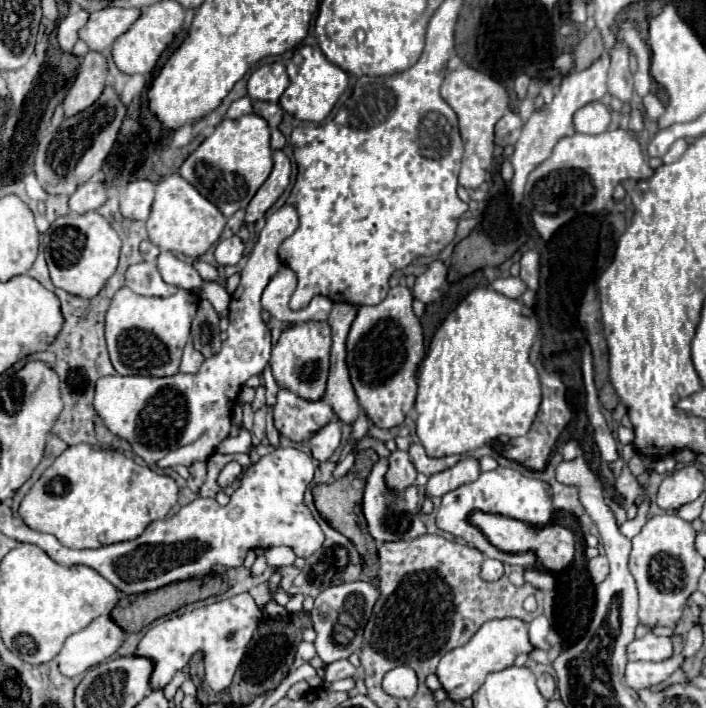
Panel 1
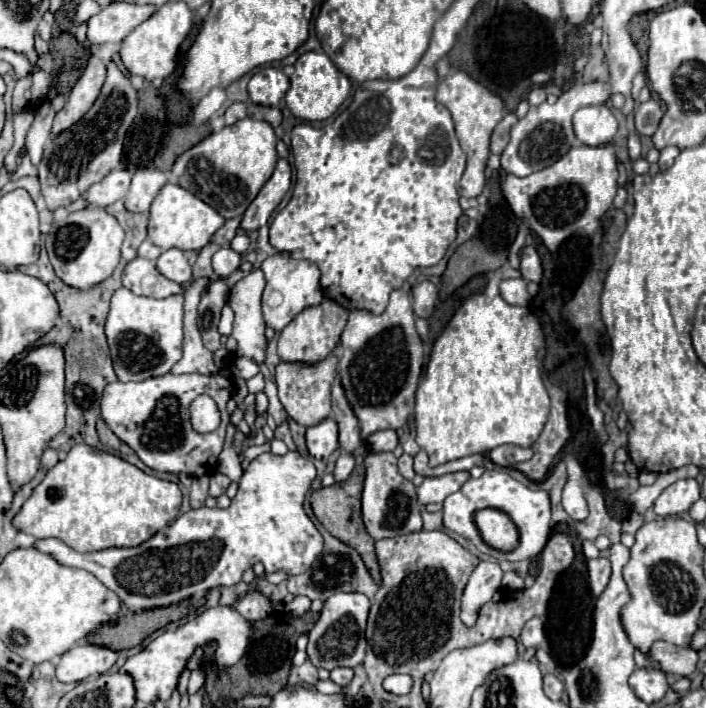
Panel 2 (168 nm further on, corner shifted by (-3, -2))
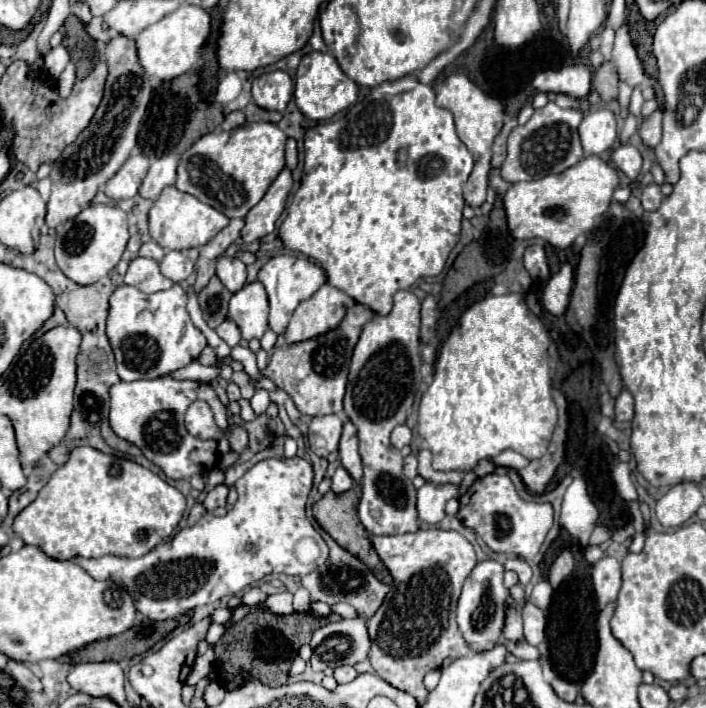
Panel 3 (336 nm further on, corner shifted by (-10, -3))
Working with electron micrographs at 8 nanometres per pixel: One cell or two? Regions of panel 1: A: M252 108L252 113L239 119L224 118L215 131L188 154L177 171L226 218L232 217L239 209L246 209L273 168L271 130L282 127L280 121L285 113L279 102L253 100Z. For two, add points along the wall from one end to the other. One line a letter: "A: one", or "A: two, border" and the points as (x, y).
A: two, border (252, 112), (255, 112), (271, 129)

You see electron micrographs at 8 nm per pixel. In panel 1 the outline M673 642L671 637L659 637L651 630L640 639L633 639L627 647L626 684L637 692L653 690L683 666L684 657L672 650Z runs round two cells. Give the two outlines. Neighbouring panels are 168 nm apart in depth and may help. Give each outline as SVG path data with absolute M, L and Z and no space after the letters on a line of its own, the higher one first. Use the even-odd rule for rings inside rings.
M651 630L640 639L633 639L627 647L627 658L629 662L634 661L667 661L673 656L675 649L672 650L672 643L675 642L671 637L659 637Z
M674 652L673 656L667 661L634 661L627 663L625 670L625 681L631 689L637 692L650 689L664 682L670 677L684 661L682 655Z

